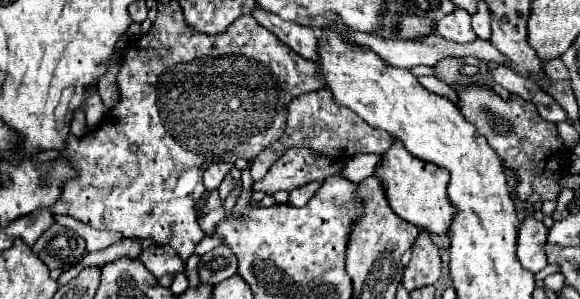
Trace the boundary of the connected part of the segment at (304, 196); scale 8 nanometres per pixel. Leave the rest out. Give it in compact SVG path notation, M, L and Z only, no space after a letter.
M307 183L307 185L303 185L303 187L299 187L299 189L295 189L295 191L291 191L289 193L289 205L293 205L293 207L301 207L301 205L307 205L307 201L317 193L317 189L321 187L321 183Z

